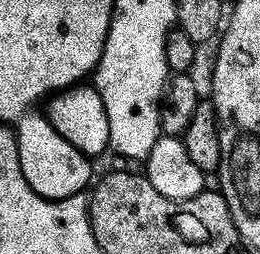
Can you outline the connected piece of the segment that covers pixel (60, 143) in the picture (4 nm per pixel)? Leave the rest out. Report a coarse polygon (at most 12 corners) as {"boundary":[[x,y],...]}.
{"boundary":[[41,113],[16,137],[24,180],[50,202],[95,181],[89,160]]}

